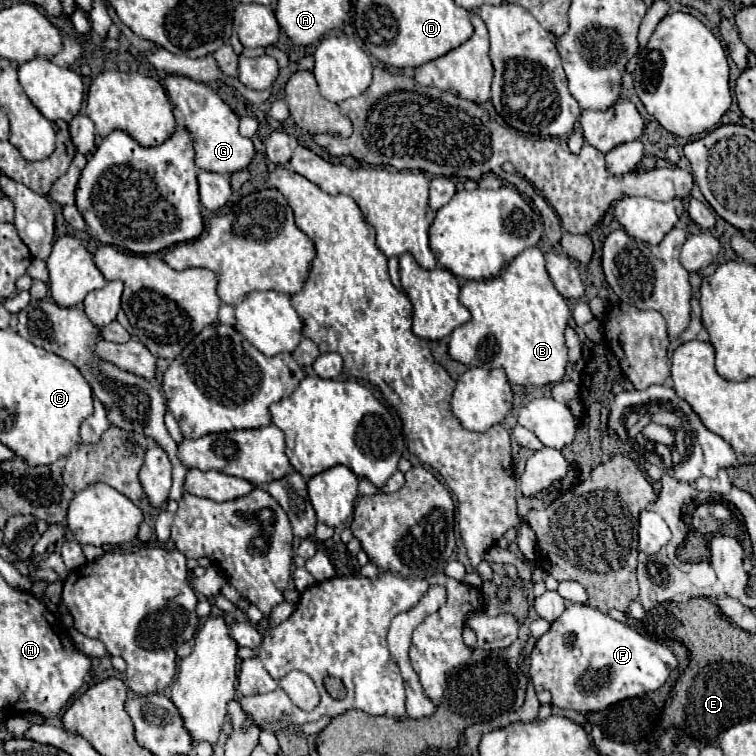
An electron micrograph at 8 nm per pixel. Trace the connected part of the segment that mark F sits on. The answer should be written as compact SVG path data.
M572 604L552 622L530 656L530 680L536 692L548 690L552 704L578 712L598 712L620 700L658 690L678 666L666 646L584 604Z

